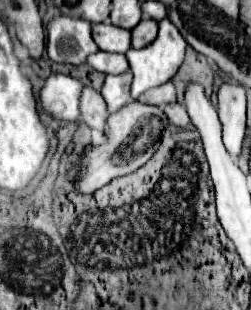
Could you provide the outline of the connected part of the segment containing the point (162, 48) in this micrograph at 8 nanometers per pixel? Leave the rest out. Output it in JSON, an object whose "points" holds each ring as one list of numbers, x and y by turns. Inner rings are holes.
{"points":[[162,19,158,37,152,45,144,49,130,49,126,59,134,73,130,91,132,99,138,99,144,91,170,81,184,59,186,45,188,43,178,29,168,19]]}

